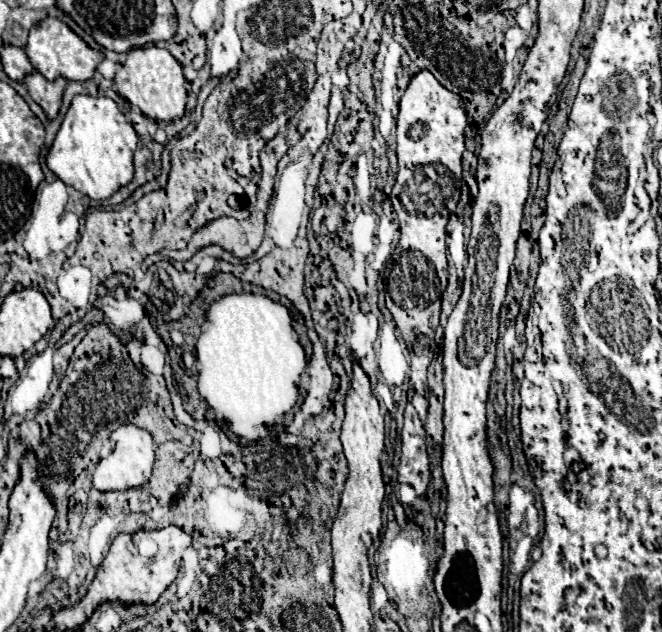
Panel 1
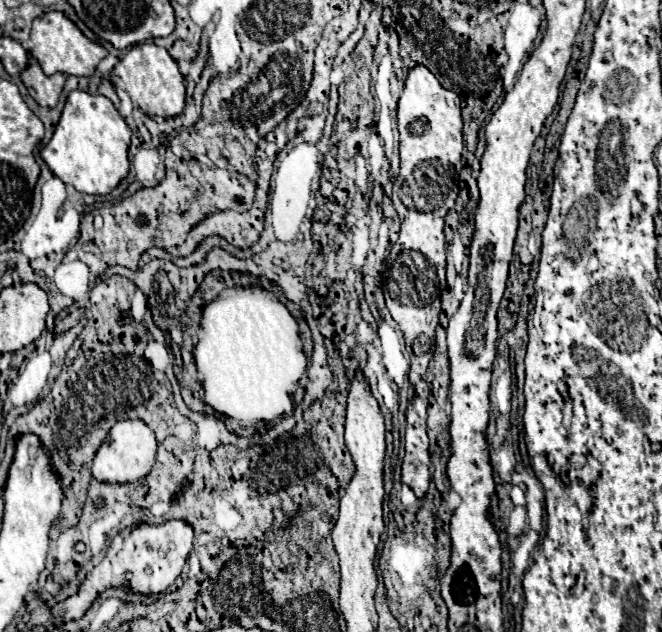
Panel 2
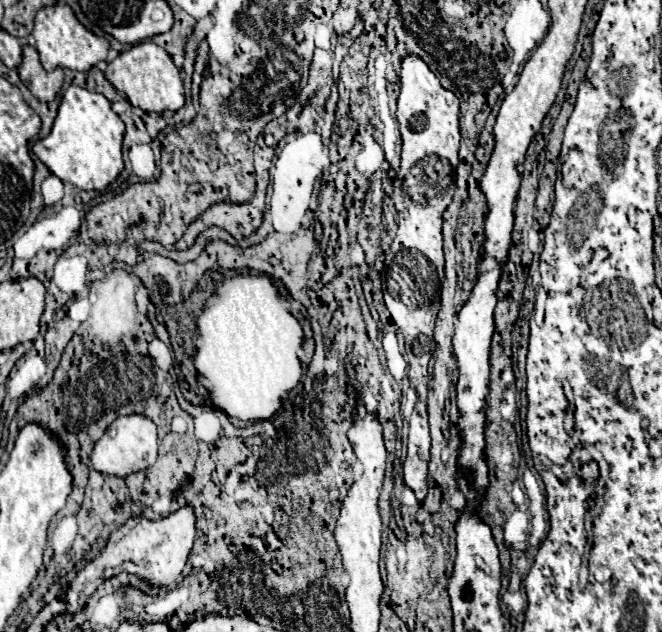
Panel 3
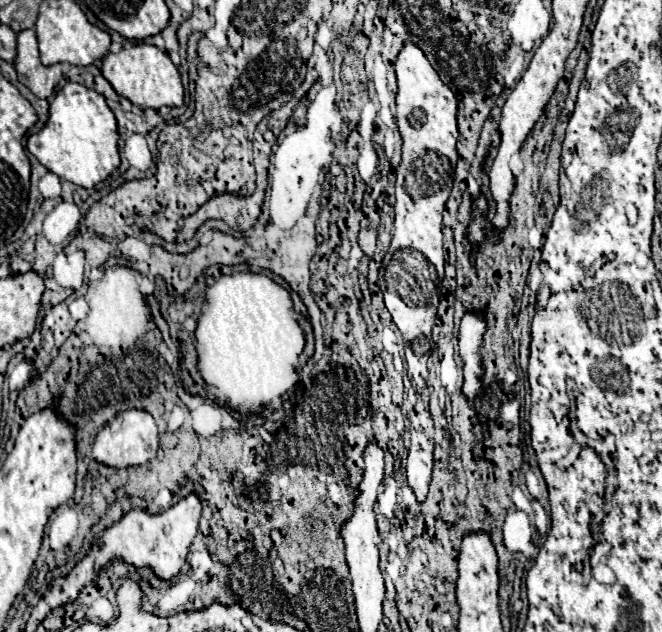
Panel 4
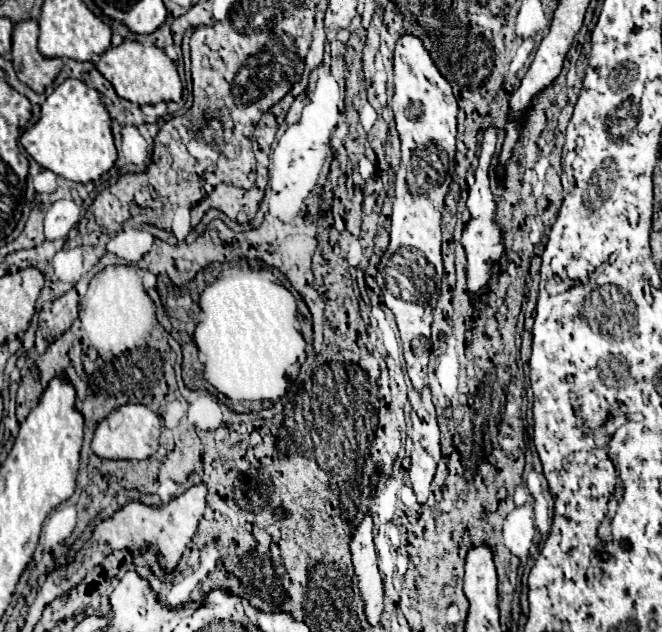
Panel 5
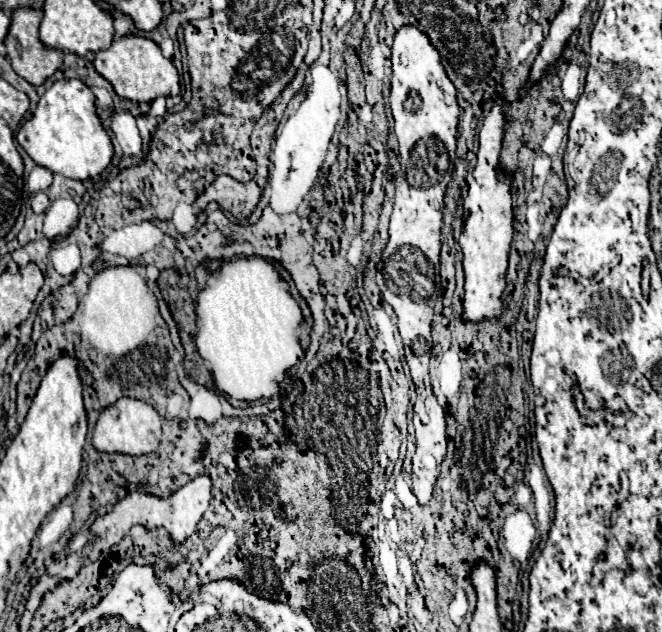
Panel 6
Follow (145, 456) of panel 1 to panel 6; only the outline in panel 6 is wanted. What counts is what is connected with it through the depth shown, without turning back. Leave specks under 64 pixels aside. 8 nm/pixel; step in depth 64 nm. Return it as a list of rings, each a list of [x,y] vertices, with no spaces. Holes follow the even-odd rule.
[[[122,396],[100,412],[92,444],[100,452],[122,452],[130,456],[150,454],[160,444],[160,414],[144,400],[132,400],[130,396]]]

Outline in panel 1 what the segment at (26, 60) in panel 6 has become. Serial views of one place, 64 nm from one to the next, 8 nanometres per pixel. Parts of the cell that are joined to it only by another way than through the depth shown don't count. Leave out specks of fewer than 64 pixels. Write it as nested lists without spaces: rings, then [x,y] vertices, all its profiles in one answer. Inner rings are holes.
[[[34,70],[32,74],[28,74],[24,78],[24,84],[26,84],[32,100],[44,108],[48,118],[56,118],[60,104],[62,104],[62,92],[66,88],[66,80],[56,78],[52,82],[48,82],[48,80],[44,80],[44,76],[40,76],[40,72]]]

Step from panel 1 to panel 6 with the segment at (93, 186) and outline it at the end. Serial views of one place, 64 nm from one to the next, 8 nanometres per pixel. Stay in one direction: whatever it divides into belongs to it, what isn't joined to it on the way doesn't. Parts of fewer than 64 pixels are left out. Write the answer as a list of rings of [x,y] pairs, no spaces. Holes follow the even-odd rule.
[[[56,80],[36,104],[36,110],[18,128],[16,140],[26,154],[50,172],[64,174],[72,180],[86,180],[100,174],[112,160],[114,148],[102,128],[96,106],[96,96],[80,80]]]

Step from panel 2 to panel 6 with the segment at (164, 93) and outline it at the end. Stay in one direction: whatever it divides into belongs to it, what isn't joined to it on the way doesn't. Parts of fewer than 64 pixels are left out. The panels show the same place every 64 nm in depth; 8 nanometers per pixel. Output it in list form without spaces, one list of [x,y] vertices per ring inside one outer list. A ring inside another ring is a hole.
[[[122,36],[112,42],[108,50],[100,50],[94,54],[94,68],[100,76],[104,76],[118,96],[128,98],[132,102],[152,102],[156,96],[168,96],[180,92],[180,78],[174,64],[162,54],[154,40],[144,36]]]

